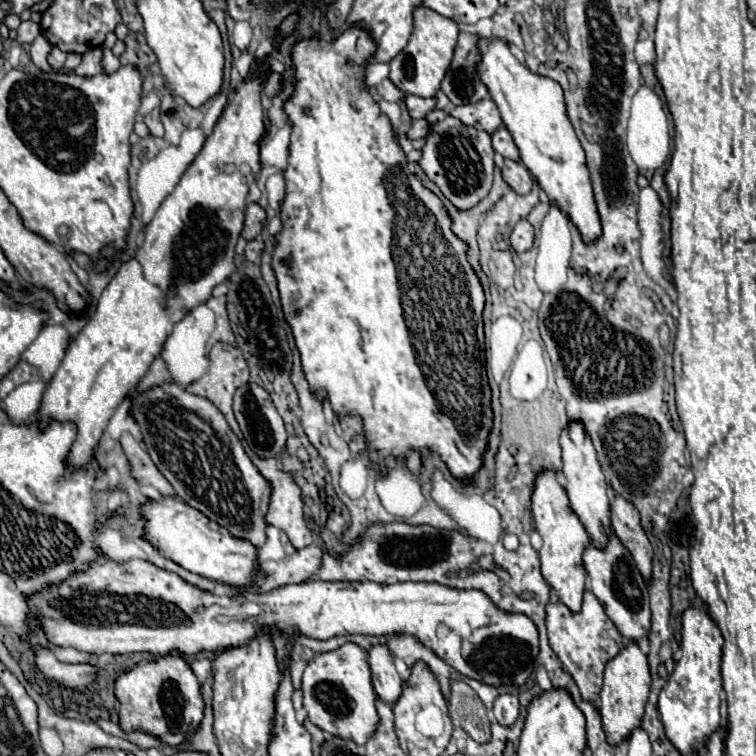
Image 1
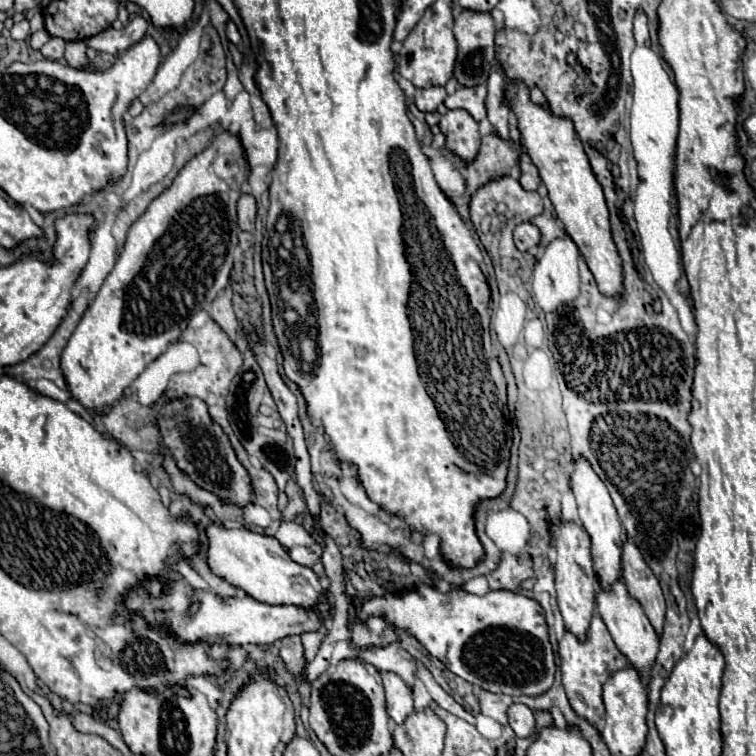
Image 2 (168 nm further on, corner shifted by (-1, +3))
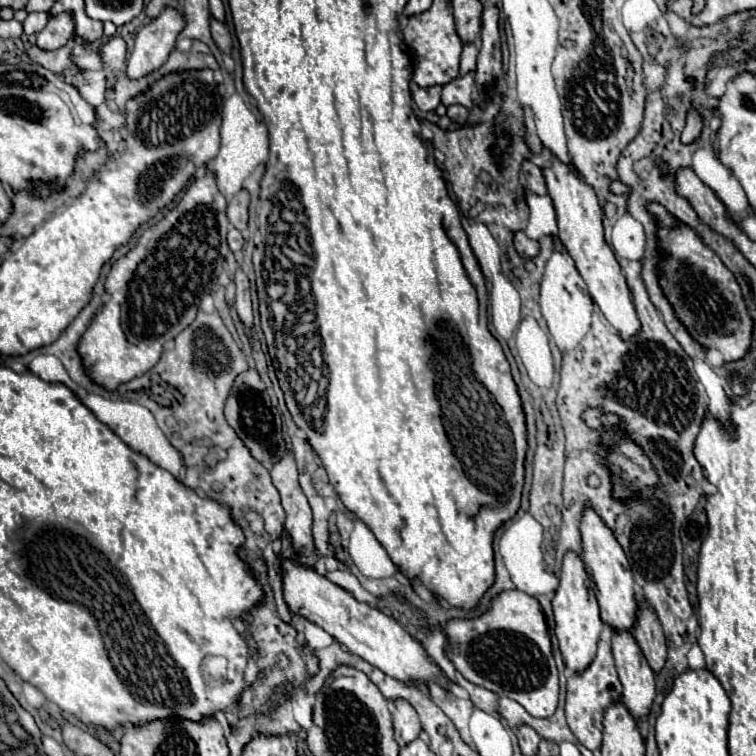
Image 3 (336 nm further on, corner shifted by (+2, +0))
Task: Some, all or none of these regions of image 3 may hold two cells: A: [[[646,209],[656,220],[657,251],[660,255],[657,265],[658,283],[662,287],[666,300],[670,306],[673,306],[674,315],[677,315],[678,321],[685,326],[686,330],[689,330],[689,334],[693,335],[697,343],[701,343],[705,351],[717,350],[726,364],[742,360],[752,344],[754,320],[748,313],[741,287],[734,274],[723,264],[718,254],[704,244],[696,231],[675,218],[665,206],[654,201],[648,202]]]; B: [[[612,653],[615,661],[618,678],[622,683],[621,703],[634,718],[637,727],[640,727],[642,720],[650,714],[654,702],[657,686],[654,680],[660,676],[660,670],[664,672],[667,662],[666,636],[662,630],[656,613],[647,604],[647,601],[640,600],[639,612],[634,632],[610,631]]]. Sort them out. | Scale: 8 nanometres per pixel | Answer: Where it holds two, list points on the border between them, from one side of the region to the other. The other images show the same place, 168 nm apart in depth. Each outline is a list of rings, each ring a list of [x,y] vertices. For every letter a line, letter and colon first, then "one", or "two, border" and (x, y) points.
A: one
B: two, border (633, 633), (635, 642), (643, 657), (657, 676)

